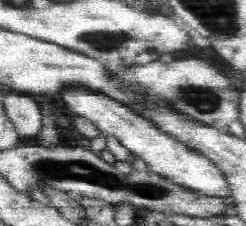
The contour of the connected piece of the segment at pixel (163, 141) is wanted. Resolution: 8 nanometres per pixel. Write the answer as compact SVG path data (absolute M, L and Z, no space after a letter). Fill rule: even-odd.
M64 90L60 102L68 103L70 111L80 118L87 119L105 136L112 136L132 153L135 153L148 166L148 170L173 179L180 185L191 187L208 195L228 195L226 179L220 169L196 150L176 141L172 136L153 127L152 122L138 116L130 108L104 96L96 96L86 90Z

